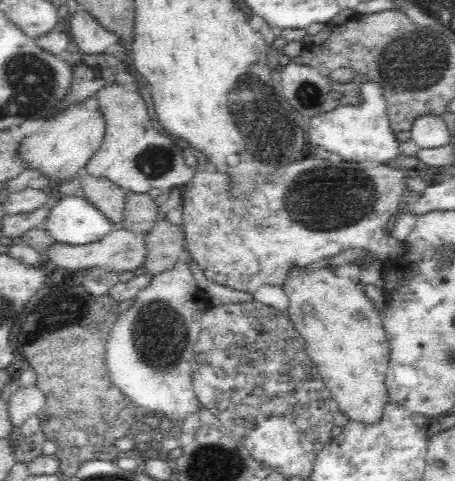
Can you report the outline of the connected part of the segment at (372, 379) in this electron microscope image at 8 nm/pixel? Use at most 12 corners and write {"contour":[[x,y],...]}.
{"contour":[[292,262],[288,317],[338,407],[377,420],[389,343],[364,286]]}

